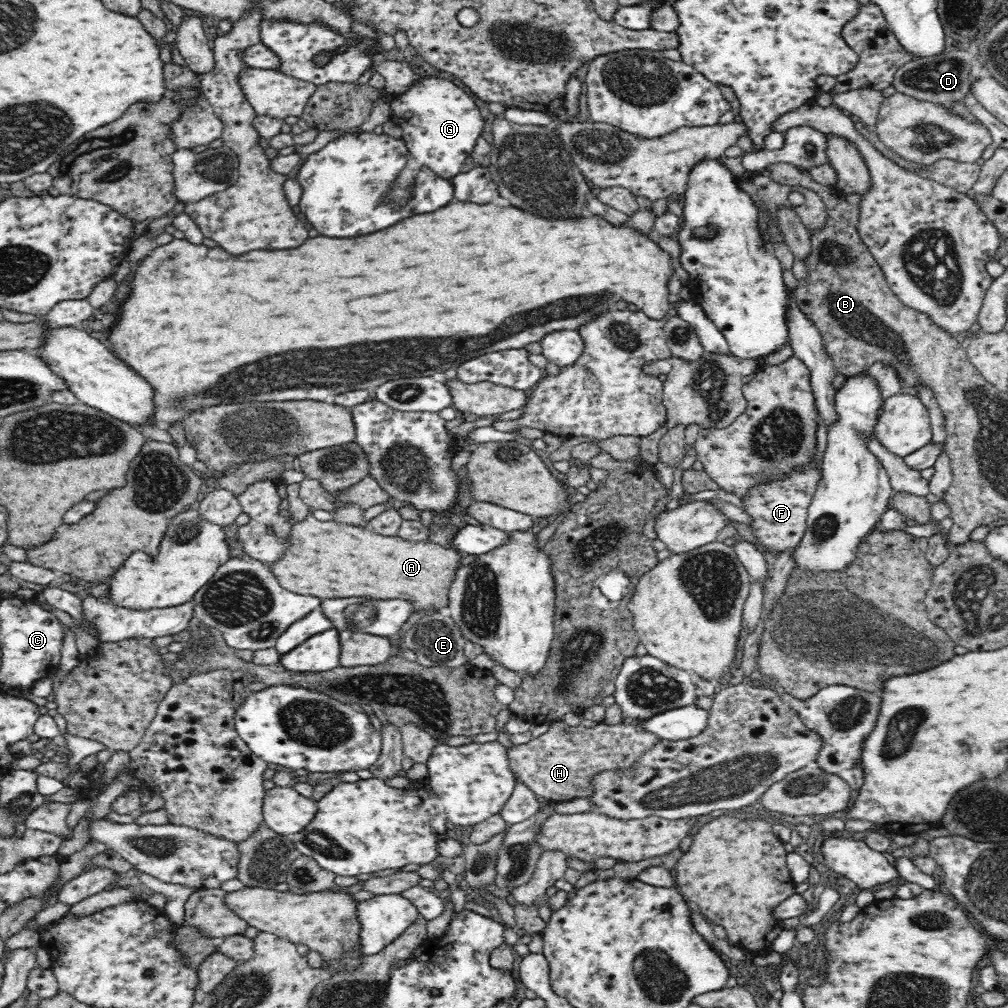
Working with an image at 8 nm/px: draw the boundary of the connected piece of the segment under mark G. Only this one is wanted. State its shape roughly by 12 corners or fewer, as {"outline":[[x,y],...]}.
{"outline":[[418,76],[390,98],[408,151],[390,198],[424,166],[450,181],[482,115],[454,82]]}

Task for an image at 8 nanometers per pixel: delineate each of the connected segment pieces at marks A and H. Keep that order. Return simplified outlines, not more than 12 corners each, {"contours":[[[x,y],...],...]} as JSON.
{"contours":[[[291,522],[288,592],[447,606],[457,549]],[[630,725],[567,726],[507,750],[555,803],[594,773],[634,766],[662,738]]]}

